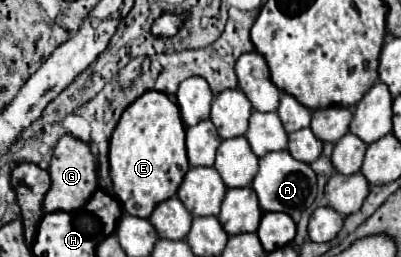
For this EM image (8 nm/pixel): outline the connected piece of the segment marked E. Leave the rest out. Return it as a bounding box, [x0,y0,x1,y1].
[109,93,187,219]

